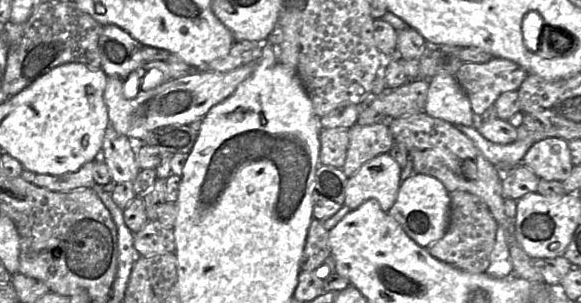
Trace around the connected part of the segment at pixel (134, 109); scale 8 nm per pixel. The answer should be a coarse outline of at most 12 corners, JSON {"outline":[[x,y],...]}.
{"outline":[[261,57],[228,72],[194,71],[134,92],[107,77],[109,125],[142,146],[158,127],[189,125],[229,97]]}

